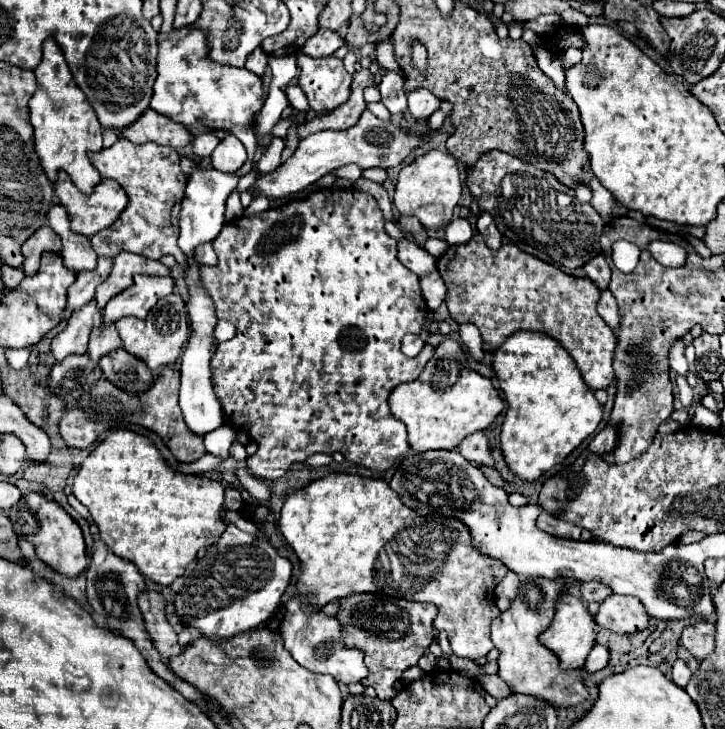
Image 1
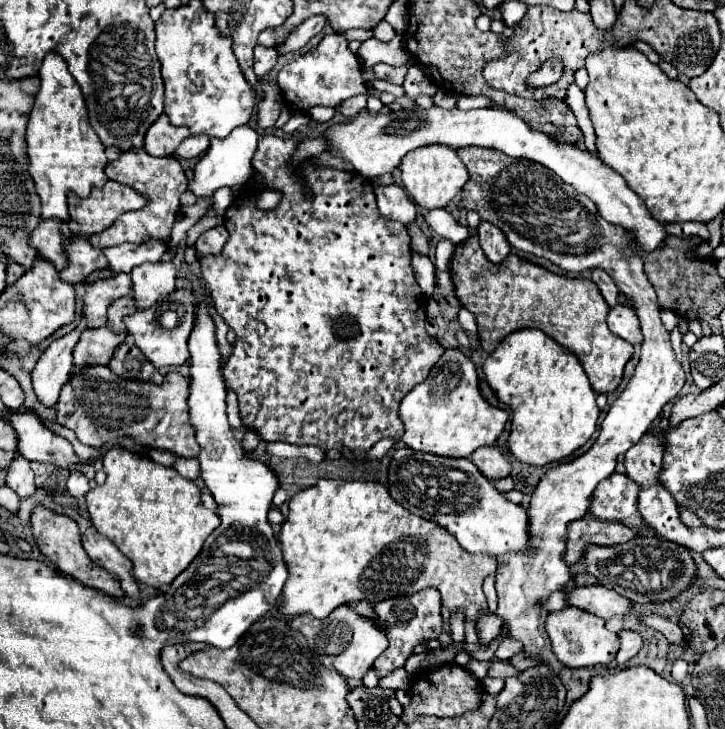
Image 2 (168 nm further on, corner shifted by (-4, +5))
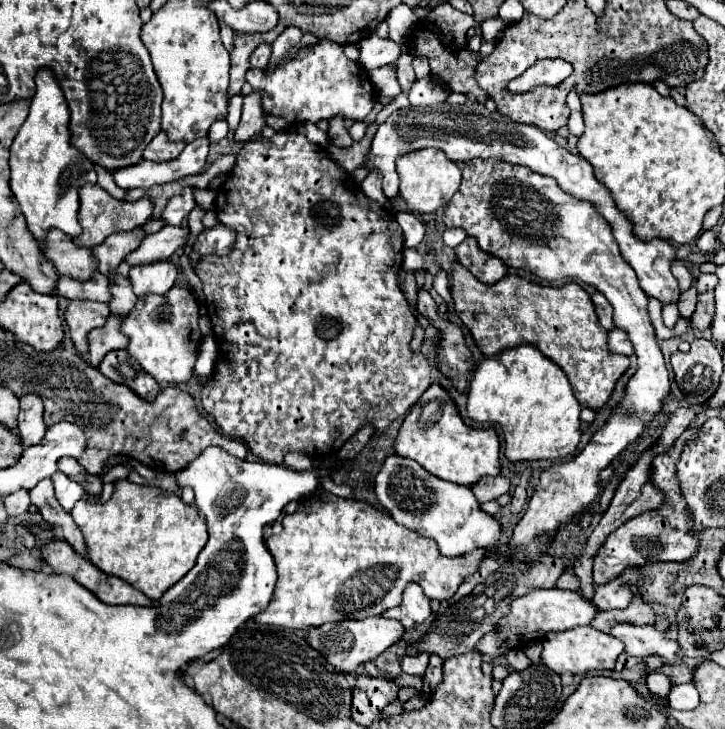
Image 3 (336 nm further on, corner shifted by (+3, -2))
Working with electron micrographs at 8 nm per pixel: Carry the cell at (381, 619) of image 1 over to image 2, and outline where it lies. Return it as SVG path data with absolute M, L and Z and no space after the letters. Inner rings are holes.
M423 590L411 596L399 596L399 598L387 598L379 604L375 604L375 614L377 614L377 624L385 632L389 646L385 654L375 660L373 670L377 672L379 678L391 674L395 668L405 666L407 658L413 654L413 648L423 644L425 640L437 640L443 634L443 618L441 618L441 598L437 590Z

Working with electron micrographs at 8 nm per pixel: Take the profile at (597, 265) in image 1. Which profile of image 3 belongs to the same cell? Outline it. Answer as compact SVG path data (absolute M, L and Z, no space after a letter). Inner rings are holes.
M596 291L596 293L592 295L592 301L594 301L594 305L596 305L596 313L598 313L600 325L602 325L606 331L614 329L616 325L614 325L614 321L612 321L612 305L606 301L606 297Z

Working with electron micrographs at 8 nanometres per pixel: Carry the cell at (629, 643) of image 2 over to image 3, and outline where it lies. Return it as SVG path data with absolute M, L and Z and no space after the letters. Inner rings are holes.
M618 623L610 629L610 635L618 637L626 645L626 653L634 657L646 655L660 655L668 663L674 663L678 657L678 643L668 639L666 633L658 631L654 625L632 625L632 623Z

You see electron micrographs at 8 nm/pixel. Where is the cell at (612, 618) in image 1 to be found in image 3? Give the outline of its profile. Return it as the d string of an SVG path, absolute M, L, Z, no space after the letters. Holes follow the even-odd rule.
M556 587L530 591L512 601L510 613L506 617L500 617L496 627L478 641L476 651L488 659L504 657L510 649L524 649L530 641L542 639L546 633L566 631L578 625L590 625L594 615L596 615L596 607L590 601L586 601L578 591L562 591Z

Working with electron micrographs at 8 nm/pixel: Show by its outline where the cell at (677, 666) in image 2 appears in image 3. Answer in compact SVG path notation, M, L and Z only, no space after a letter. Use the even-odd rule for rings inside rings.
M650 673L646 679L646 687L658 697L666 697L670 691L670 679L664 673Z

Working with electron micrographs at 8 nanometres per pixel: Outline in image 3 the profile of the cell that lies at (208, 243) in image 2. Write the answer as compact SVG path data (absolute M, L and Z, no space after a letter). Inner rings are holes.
M218 223L212 229L204 229L198 239L192 245L192 251L198 251L200 255L226 255L230 247L234 245L234 229Z

